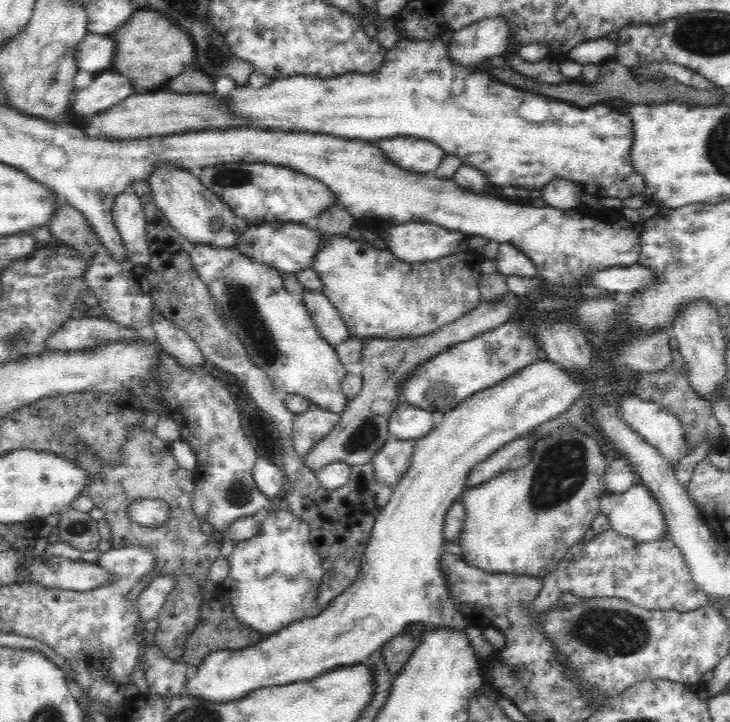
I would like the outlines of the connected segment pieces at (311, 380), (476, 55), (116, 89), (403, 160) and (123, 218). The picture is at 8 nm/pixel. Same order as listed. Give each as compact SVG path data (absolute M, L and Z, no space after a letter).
M210 243L195 244L190 261L200 280L206 283L218 315L238 335L250 362L270 377L274 390L300 394L322 410L340 415L349 400L341 389L346 371L334 347L318 333L302 297L285 289L281 273L242 255L237 247L221 249Z
M498 16L454 32L447 46L448 57L462 67L478 67L493 56L511 52L510 25L507 18Z
M104 71L94 76L92 84L79 89L70 104L70 110L78 116L98 115L135 93L128 78L118 72Z
M412 137L382 140L378 146L392 163L417 173L433 173L446 155L437 144Z
M127 189L114 198L112 216L121 241L125 244L129 261L139 268L145 268L150 262L147 223L142 203L135 191Z

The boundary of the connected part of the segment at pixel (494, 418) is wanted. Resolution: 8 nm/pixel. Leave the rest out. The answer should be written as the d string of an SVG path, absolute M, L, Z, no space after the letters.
M541 357L493 387L477 392L454 410L443 413L441 424L414 444L413 458L408 471L400 479L386 507L378 513L363 554L360 572L355 581L340 596L318 614L289 624L264 642L249 644L246 648L210 652L197 666L194 677L187 678L187 694L208 702L234 702L252 691L271 686L282 686L312 680L325 672L365 663L386 642L398 636L408 624L426 622L435 627L464 631L470 624L454 607L441 570L441 548L444 542L443 526L447 510L455 504L457 495L464 492L470 470L496 450L511 441L530 435L540 425L566 412L574 400L584 394L584 383L564 367Z

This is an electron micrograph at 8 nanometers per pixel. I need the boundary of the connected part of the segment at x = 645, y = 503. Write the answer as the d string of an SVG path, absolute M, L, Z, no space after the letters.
M636 484L623 494L607 493L601 497L600 513L608 517L610 528L626 538L639 543L654 542L654 540L668 539L666 517L662 513L660 504L642 484Z

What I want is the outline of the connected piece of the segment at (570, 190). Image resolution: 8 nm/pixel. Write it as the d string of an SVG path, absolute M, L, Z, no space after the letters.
M565 178L552 179L541 188L540 204L552 208L568 210L581 206L580 196L583 192L571 180Z

